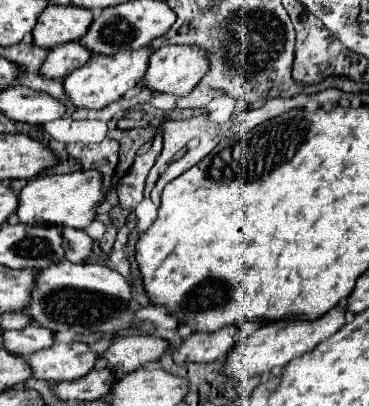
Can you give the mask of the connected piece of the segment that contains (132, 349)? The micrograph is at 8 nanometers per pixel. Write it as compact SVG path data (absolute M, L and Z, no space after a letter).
M115 336L101 358L115 376L125 376L145 364L155 364L167 348L169 344L155 336Z

